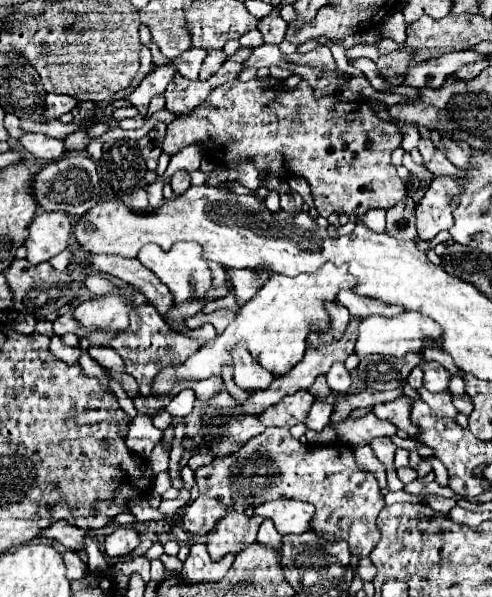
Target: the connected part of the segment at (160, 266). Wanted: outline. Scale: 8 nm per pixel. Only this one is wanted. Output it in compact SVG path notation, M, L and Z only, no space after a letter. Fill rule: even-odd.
M177 243L169 251L161 251L157 245L145 245L139 251L137 259L147 269L151 269L161 279L161 283L165 283L169 287L169 291L175 297L175 305L183 305L185 301L191 301L191 299L203 301L205 295L207 295L207 291L213 289L213 275L211 275L211 269L209 269L207 261L201 257L199 245Z

